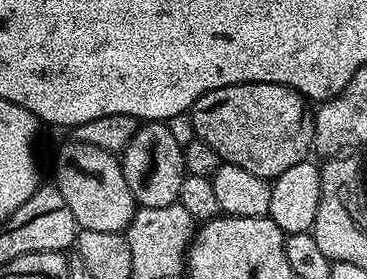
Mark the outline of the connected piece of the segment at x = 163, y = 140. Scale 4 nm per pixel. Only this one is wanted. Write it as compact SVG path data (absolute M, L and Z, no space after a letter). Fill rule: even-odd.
M161 121L139 124L136 135L132 135L120 154L124 179L128 179L128 187L141 208L168 207L175 204L180 195L180 183L184 183L187 175L182 154L184 145L181 140L178 142L170 127Z

